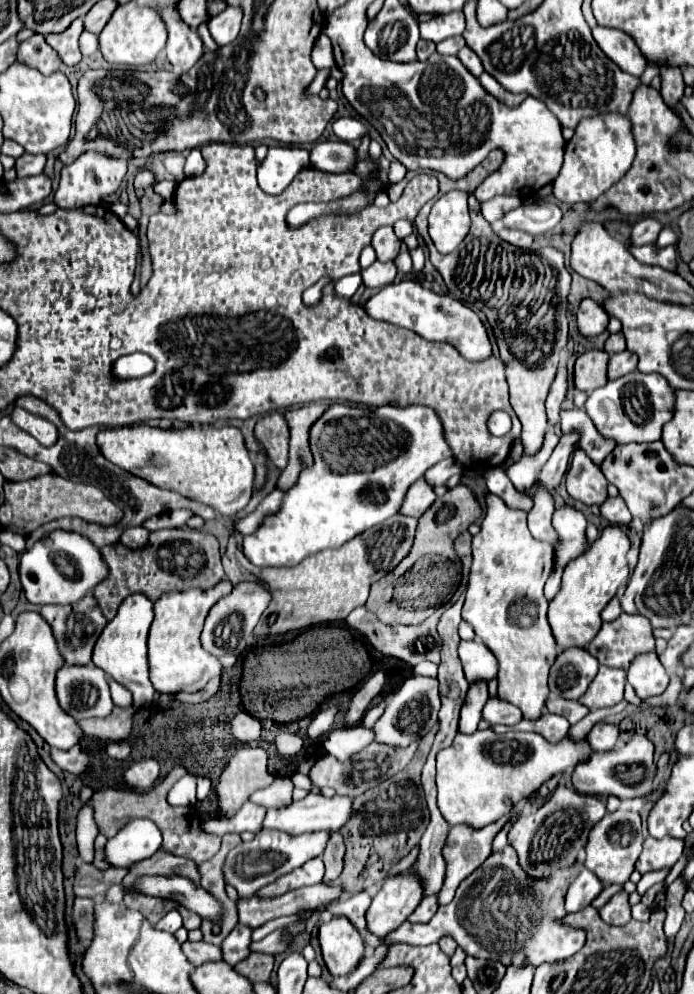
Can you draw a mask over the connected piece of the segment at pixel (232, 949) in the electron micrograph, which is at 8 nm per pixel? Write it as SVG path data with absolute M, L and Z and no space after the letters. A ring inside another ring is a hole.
M237 923L235 929L229 933L229 937L221 943L221 949L223 949L223 955L225 955L225 961L229 965L237 965L239 961L247 959L251 955L251 929Z

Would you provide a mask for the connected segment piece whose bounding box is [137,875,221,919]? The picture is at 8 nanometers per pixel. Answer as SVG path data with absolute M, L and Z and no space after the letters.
M143 877L137 881L137 889L147 895L159 895L159 897L173 897L177 903L185 905L187 909L199 913L201 917L217 919L221 913L221 903L207 893L203 887L195 887L185 877Z

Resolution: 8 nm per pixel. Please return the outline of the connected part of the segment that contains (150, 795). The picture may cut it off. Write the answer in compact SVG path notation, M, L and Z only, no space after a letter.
M175 767L159 785L151 787L145 793L133 791L133 789L101 789L95 791L95 795L91 797L91 807L95 811L95 821L99 831L105 837L113 837L121 827L125 827L131 819L139 819L139 817L147 817L151 821L155 821L155 825L161 829L163 833L163 847L177 855L177 857L187 857L193 859L197 865L203 863L205 859L211 859L219 847L221 847L221 837L207 833L201 829L201 819L199 813L193 807L173 807L167 803L167 793L169 789L177 783L177 779L181 779L187 771L183 767Z

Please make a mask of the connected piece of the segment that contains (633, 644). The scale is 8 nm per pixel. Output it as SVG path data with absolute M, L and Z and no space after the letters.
M621 613L611 623L603 623L599 635L589 643L589 653L597 657L601 665L625 671L637 655L649 651L655 651L655 637L649 619L629 613Z

